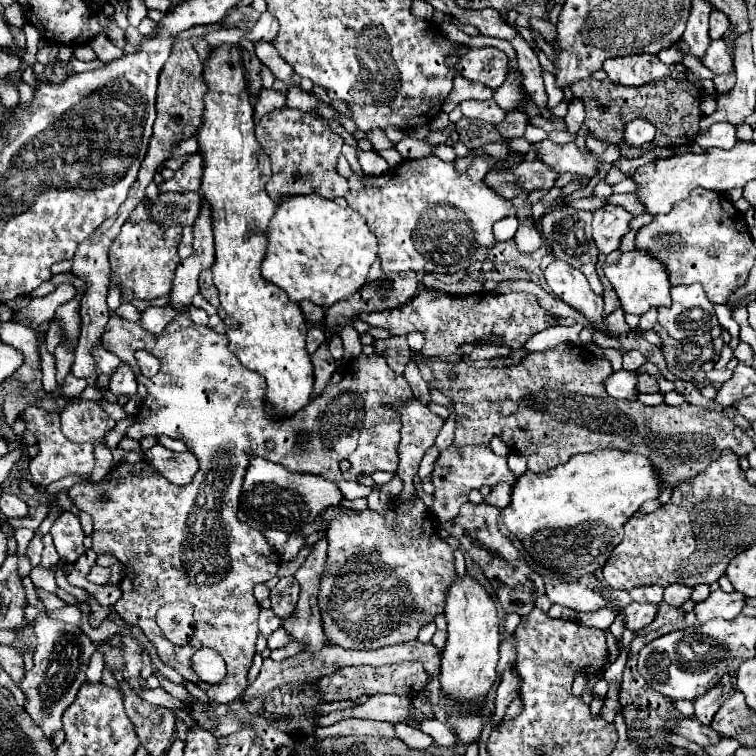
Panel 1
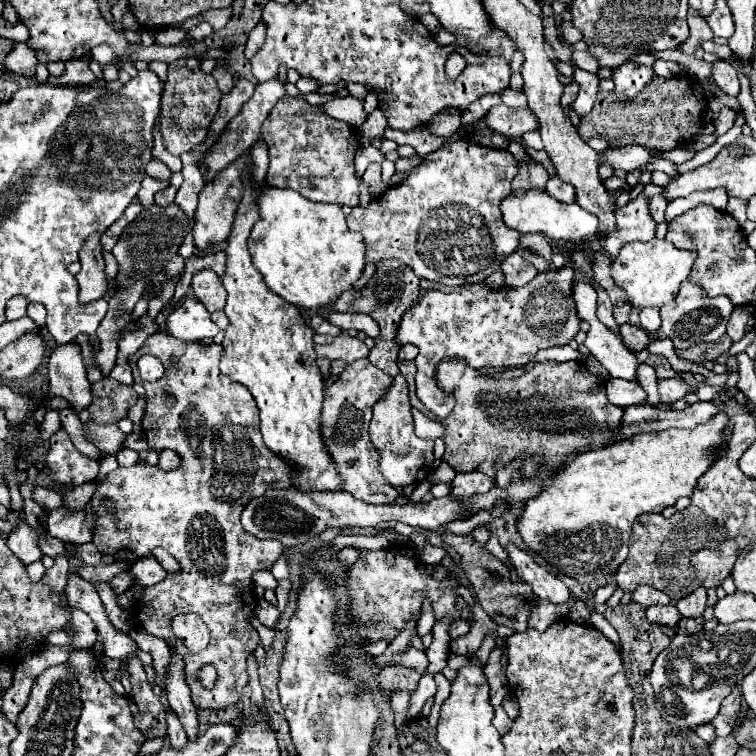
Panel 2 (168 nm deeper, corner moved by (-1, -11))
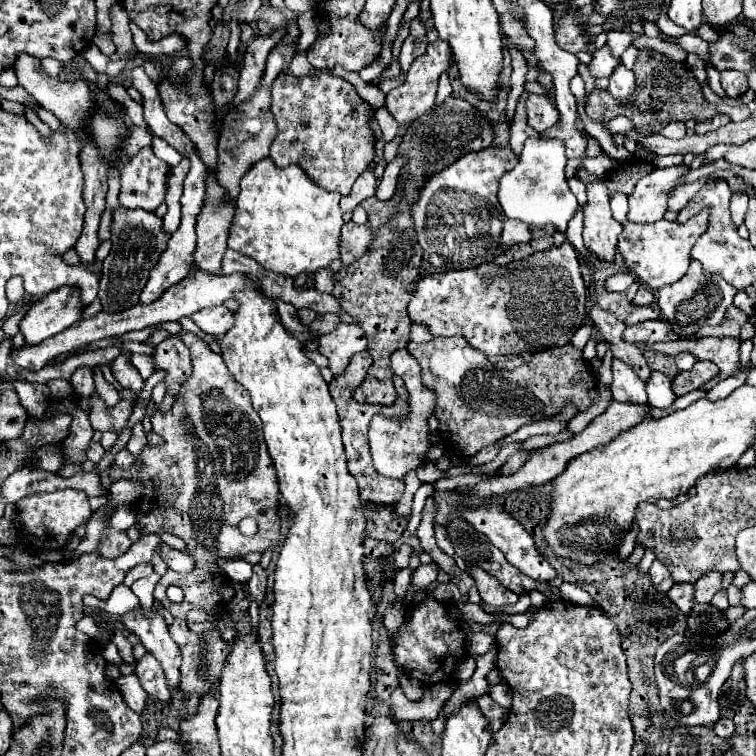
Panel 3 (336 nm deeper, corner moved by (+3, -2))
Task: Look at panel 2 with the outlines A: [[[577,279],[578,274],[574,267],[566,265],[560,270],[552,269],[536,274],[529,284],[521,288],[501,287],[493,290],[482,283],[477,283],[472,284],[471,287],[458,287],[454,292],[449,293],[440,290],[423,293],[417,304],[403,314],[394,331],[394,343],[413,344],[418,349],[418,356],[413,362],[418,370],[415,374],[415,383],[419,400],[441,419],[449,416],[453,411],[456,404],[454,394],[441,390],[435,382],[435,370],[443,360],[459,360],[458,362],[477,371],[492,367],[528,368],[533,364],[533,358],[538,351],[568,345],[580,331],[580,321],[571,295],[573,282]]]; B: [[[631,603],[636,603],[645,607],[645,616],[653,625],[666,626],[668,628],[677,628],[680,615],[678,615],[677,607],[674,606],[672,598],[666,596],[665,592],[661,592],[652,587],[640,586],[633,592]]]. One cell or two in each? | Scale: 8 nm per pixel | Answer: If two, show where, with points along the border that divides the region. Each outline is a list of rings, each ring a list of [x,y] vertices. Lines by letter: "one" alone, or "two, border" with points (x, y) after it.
A: one
B: two, border (672, 603), (653, 604), (645, 607)

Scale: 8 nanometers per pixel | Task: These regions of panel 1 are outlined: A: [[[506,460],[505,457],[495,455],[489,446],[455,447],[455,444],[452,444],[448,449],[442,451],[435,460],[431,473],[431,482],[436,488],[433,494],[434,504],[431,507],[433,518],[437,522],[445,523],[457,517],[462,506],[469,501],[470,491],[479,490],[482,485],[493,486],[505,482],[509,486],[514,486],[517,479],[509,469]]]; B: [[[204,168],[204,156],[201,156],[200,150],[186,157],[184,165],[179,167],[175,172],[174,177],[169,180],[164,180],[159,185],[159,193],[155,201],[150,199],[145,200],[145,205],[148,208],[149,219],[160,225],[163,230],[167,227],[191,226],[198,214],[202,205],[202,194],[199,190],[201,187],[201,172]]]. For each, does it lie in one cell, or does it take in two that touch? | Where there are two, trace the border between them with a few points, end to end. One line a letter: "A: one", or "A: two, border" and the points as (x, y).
A: one
B: two, border (159, 191), (191, 190), (198, 192)

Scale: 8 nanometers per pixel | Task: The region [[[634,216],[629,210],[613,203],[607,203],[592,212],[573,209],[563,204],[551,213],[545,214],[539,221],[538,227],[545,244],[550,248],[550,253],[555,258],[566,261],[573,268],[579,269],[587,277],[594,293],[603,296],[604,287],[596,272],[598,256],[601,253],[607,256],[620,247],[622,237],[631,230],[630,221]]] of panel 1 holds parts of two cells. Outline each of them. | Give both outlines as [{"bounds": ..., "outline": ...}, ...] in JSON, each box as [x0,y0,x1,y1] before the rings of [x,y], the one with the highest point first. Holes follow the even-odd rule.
[{"bounds":[592,203,635,255],"outline":[[[607,203],[592,211],[592,235],[600,253],[608,255],[620,247],[622,237],[630,228],[630,221],[635,215],[624,207]]]},{"bounds":[538,204,604,296],"outline":[[[563,204],[551,213],[545,214],[539,221],[538,227],[540,227],[541,236],[543,236],[545,244],[550,248],[550,253],[555,258],[566,261],[573,268],[579,269],[587,277],[594,293],[603,296],[604,287],[596,272],[598,256],[601,253],[597,248],[596,242],[593,240],[591,228],[592,218],[591,211],[577,210],[567,204]]]}]

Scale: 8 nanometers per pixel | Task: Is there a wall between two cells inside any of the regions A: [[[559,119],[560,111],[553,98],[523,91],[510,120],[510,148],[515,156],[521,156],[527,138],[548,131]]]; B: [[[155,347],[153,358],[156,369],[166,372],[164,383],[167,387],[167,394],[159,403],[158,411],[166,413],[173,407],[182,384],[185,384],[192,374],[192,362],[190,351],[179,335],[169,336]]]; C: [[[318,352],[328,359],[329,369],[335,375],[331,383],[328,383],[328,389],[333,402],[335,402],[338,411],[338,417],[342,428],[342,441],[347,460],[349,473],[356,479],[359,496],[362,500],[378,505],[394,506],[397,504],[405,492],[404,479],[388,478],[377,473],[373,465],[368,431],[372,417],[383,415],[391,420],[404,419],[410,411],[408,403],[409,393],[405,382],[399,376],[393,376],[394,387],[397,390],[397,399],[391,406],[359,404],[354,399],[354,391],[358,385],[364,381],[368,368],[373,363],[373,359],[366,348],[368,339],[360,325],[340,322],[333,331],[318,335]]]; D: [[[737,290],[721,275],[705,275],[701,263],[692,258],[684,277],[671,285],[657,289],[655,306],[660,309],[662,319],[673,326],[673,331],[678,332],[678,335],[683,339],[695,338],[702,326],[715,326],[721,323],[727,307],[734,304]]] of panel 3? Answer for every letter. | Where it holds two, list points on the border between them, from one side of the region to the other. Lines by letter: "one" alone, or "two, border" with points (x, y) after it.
A: two, border (530, 94), (525, 101), (527, 124), (536, 133)
B: one
C: two, border (366, 350), (362, 350), (351, 359), (343, 374), (335, 376)
D: one

